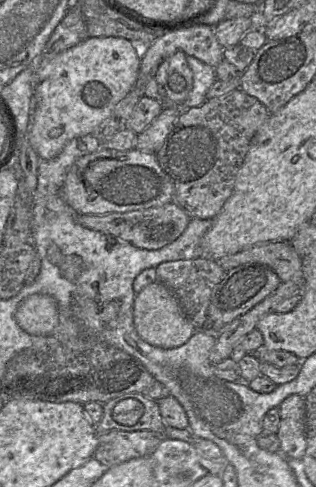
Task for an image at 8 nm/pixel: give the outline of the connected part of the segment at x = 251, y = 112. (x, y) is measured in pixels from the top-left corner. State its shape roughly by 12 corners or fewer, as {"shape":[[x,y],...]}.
{"shape":[[239,88],[182,110],[155,153],[212,220],[269,116]]}

